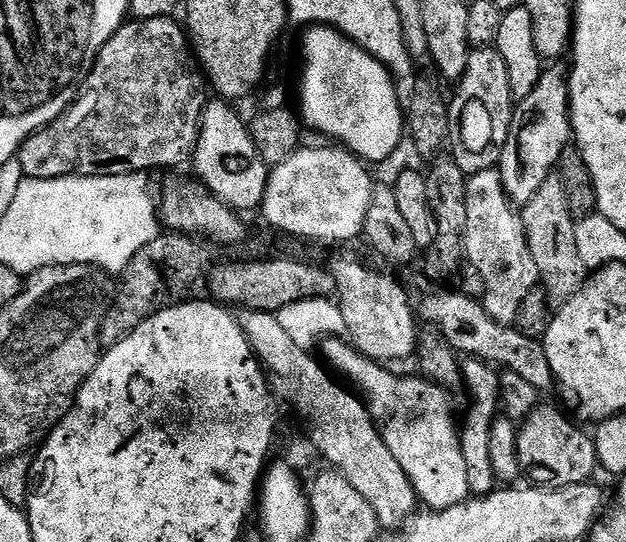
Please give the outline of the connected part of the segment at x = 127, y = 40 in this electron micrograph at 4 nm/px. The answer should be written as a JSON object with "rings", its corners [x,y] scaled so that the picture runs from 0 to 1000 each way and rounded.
{"rings":[[[275,31],[260,35],[227,35],[222,39],[200,41],[196,50],[179,63],[179,72],[163,83],[160,101],[150,113],[145,135],[134,148],[120,186],[102,210],[93,214],[80,231],[73,231],[65,242],[59,242],[37,264],[27,280],[27,293],[34,303],[35,319],[46,330],[97,330],[113,323],[203,323],[206,319],[244,319],[254,308],[281,308],[286,301],[299,303],[305,295],[307,280],[313,273],[313,251],[319,244],[319,218],[326,212],[329,181],[326,183],[326,161],[329,168],[329,146],[316,129],[315,111],[308,96],[302,92],[304,74],[296,52],[281,44]]]}

